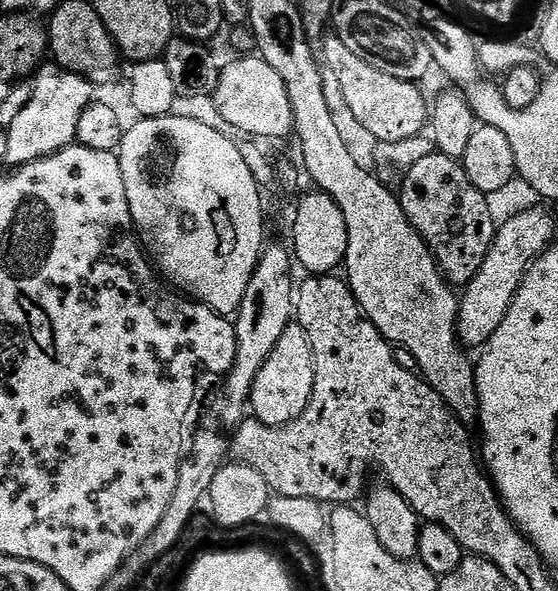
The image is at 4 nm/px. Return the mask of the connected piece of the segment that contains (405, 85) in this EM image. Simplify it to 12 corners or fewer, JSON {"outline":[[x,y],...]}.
{"outline":[[336,37],[320,55],[345,110],[379,143],[427,130],[417,82],[360,61]]}

